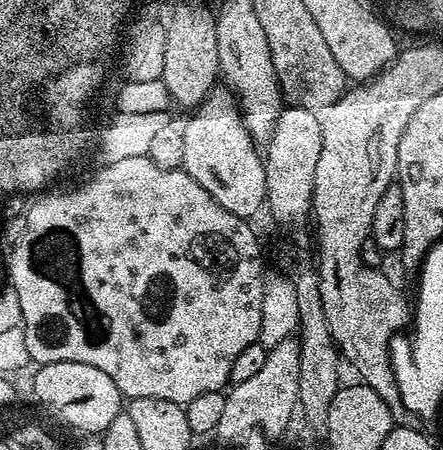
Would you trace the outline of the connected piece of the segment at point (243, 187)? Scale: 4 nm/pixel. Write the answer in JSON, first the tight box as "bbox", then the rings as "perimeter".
{"bbox":[181,86,266,218],"perimeter":[[[226,86],[211,88],[185,121],[184,156],[181,167],[224,210],[243,218],[254,218],[266,204],[266,166],[256,149],[238,106],[238,98]]]}

